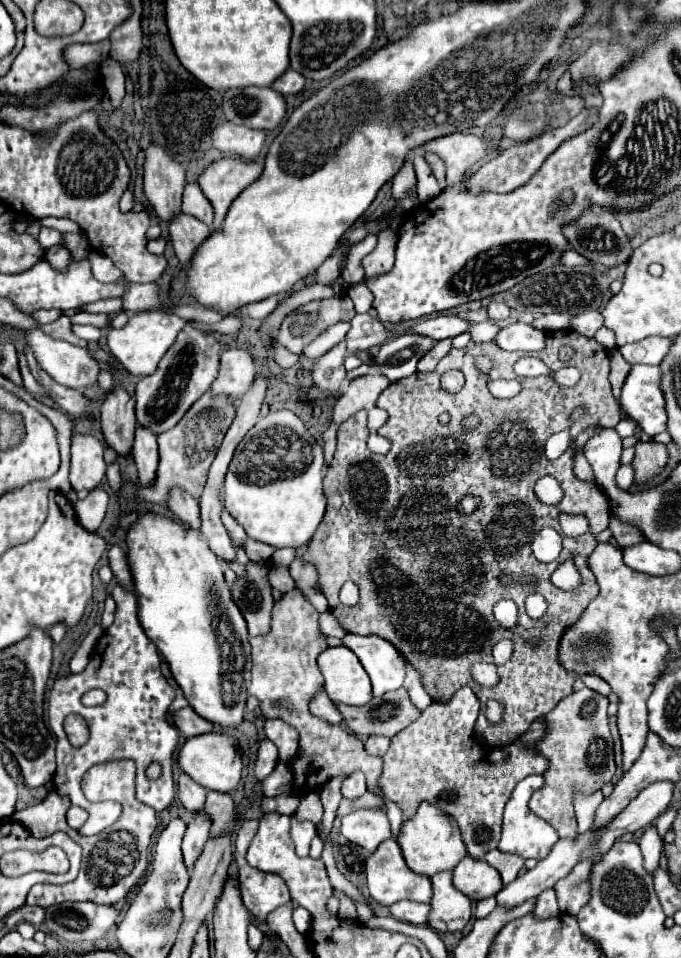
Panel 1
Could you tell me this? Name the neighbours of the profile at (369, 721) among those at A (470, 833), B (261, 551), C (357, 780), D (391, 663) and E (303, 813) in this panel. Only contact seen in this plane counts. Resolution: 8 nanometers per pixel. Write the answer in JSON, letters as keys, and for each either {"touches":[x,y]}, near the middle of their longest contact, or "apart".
{"A":{"touches":[408,725]},"B":"apart","C":"apart","D":{"touches":[388,691]},"E":"apart"}

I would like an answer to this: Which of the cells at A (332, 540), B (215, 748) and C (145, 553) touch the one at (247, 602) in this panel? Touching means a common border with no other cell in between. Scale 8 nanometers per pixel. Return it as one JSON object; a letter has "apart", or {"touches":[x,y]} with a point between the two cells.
{"A":"apart","B":"apart","C":{"touches":[240,610]}}

